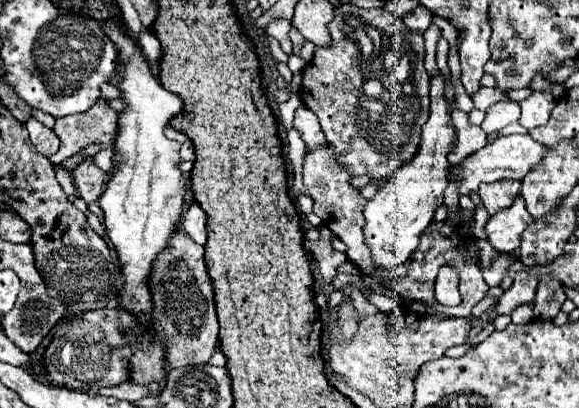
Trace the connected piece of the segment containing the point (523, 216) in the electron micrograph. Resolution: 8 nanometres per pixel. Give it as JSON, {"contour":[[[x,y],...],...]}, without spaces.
{"contour":[[[517,196],[515,204],[503,212],[491,216],[485,224],[487,242],[499,252],[513,252],[519,248],[521,232],[533,222],[533,216],[527,212],[525,202]]]}

